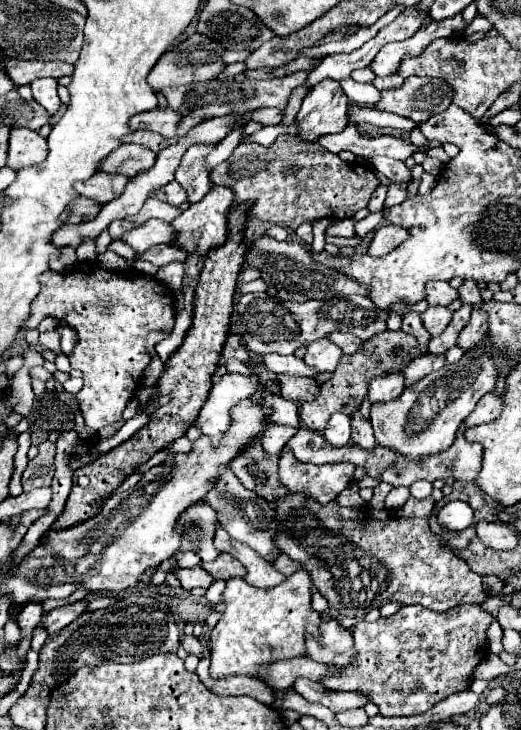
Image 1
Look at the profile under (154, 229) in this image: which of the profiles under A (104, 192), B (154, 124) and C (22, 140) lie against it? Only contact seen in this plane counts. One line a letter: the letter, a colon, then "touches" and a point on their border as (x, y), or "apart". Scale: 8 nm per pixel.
A: apart
B: apart
C: apart

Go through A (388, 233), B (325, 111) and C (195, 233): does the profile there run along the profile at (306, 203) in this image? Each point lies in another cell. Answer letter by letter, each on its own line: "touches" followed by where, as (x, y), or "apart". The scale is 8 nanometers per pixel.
A: apart
B: touches (307, 139)
C: touches (228, 187)

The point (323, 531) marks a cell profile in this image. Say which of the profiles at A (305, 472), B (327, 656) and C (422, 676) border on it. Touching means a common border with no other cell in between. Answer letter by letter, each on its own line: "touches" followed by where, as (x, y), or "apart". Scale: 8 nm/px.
A: touches (312, 498)
B: touches (341, 623)
C: touches (440, 611)

